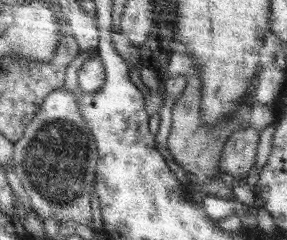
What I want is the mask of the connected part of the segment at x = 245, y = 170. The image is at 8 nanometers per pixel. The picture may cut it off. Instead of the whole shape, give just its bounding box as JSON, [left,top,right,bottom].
[219,126,260,179]

